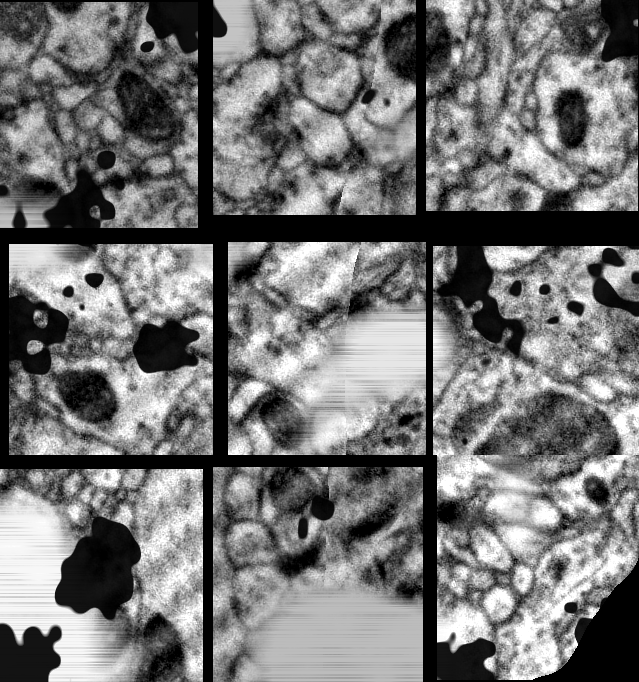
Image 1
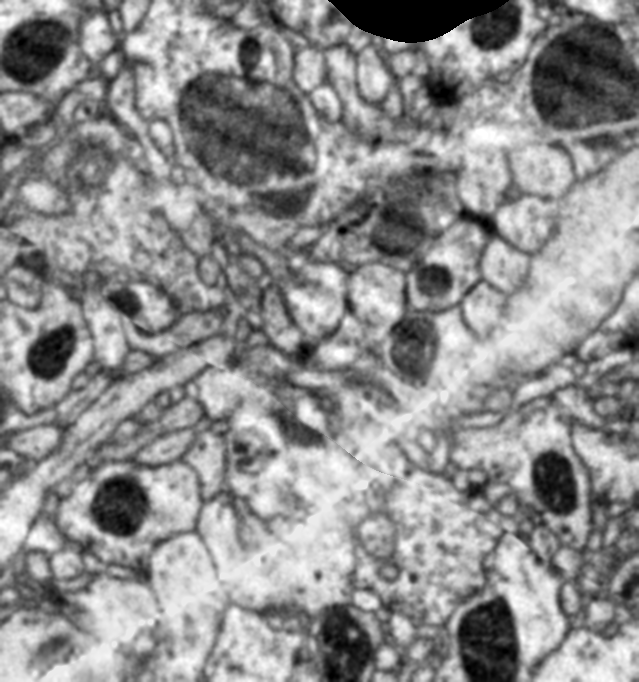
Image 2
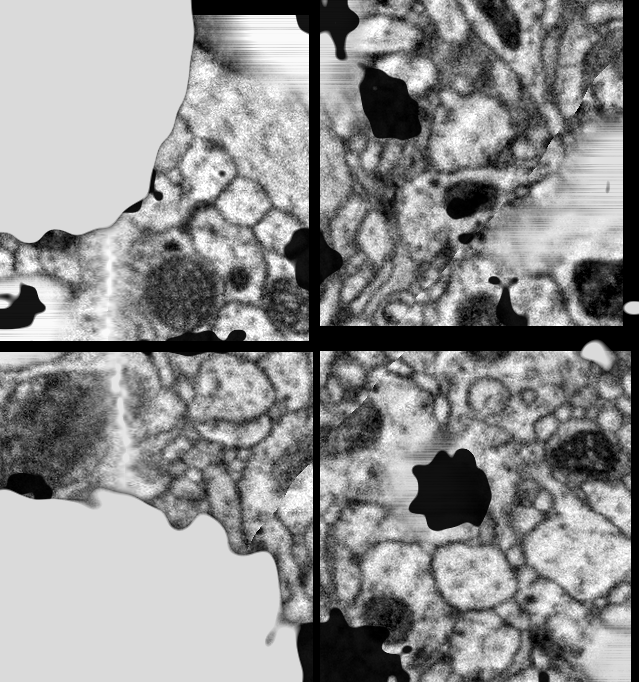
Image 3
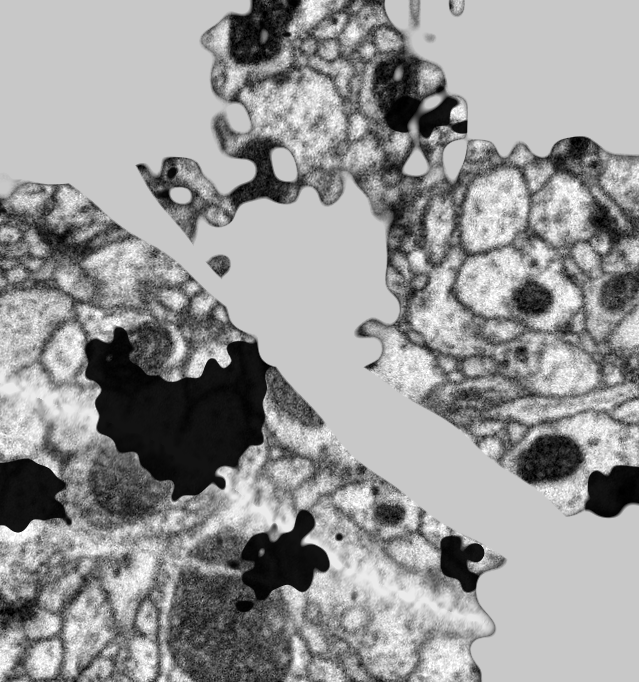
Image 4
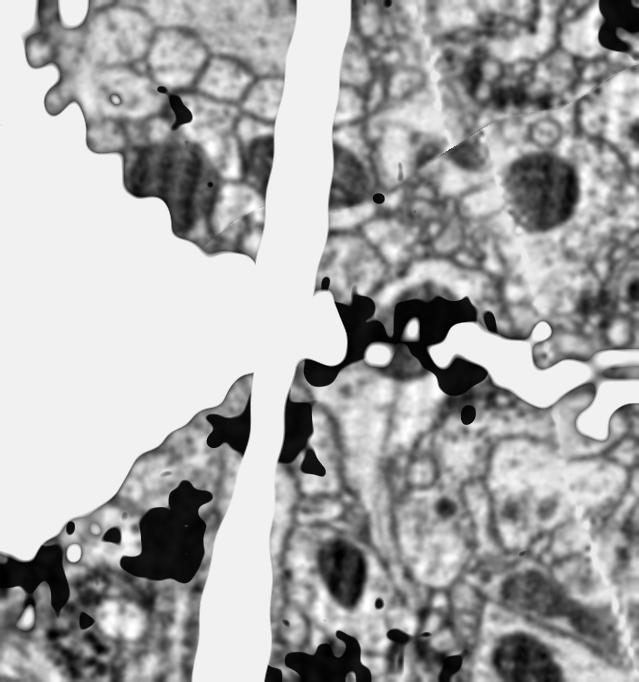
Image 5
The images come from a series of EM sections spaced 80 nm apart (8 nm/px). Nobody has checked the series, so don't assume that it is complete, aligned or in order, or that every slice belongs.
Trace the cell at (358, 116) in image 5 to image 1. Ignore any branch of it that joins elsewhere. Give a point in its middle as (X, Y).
(241, 495)

